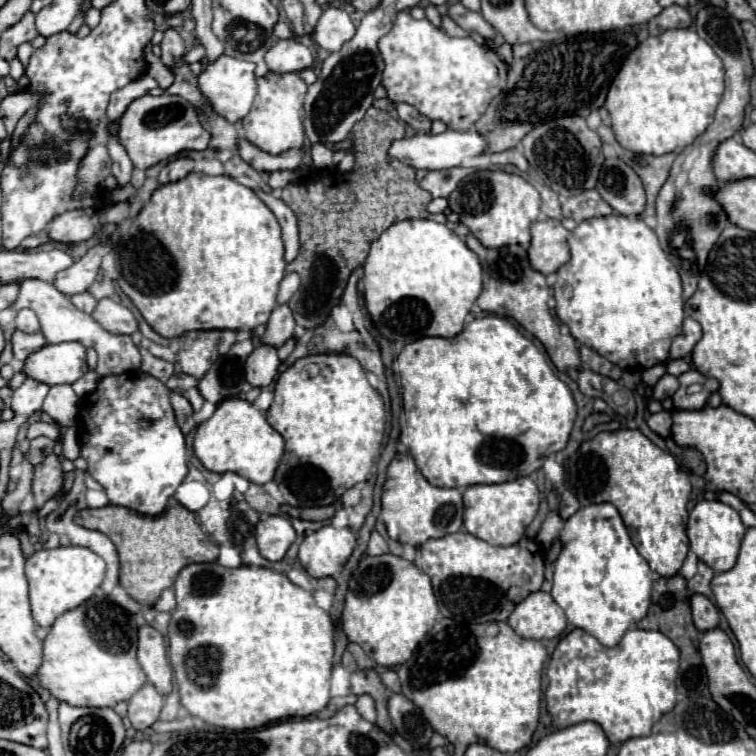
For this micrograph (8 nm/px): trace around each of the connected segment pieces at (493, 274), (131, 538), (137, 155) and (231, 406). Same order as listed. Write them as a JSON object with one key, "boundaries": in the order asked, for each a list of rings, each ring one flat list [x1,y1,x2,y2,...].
{"boundaries":[[[472,234,466,236,466,246,474,250,484,264,484,290,478,298,478,306,486,312,498,314,498,316,508,316,514,318,518,324,522,324,530,334,534,334,546,348,550,360,558,370,578,370,580,368,580,356,576,348,576,340,572,336,562,336,558,322,552,318,550,308,548,308,548,298,550,290,546,284,546,278,532,270,528,264,526,250,522,246,506,246,500,250,488,250,484,248]],[[170,498,160,516,148,518,126,510,124,506,104,506,96,510,80,510,76,524,106,534,120,556,120,584,140,604,154,606,162,590,170,588,180,570,192,562,214,562,218,558,218,544,206,542,206,534,196,522,194,514]],[[142,96,136,98,120,120,120,142,124,144,136,168,148,170,150,166,168,160,184,150,206,150,210,134,202,128,196,108,180,96]],[[228,398,218,404,212,418,198,426,194,434,194,452,212,472,236,472,254,484,266,484,274,478,278,460,284,452,284,438,250,402]]]}

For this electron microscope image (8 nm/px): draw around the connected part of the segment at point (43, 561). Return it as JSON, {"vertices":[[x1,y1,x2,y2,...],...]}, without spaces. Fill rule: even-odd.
{"vertices":[[58,546,54,550,38,550,26,560,26,578,30,586,32,618,40,626,52,626,54,620,92,598,104,580,104,560,82,546]]}

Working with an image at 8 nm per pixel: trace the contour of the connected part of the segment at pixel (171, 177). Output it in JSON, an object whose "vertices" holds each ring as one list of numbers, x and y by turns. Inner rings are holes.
{"vertices":[[176,158,170,160,162,172,160,172,160,184,170,184,170,182,178,182,182,180,188,172,194,170,194,160,190,158]]}

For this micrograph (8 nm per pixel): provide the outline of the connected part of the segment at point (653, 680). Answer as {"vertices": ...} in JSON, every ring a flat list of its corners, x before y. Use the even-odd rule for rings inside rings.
{"vertices":[[580,628,572,630,558,642,546,672,548,688,544,696,548,714,552,716,552,726,556,730,562,730,580,722,596,722,602,726,610,744,622,744,634,736,648,736,650,728,676,704,678,658,680,658,678,648,662,632,634,628,624,634,618,646,606,648,588,632]]}

